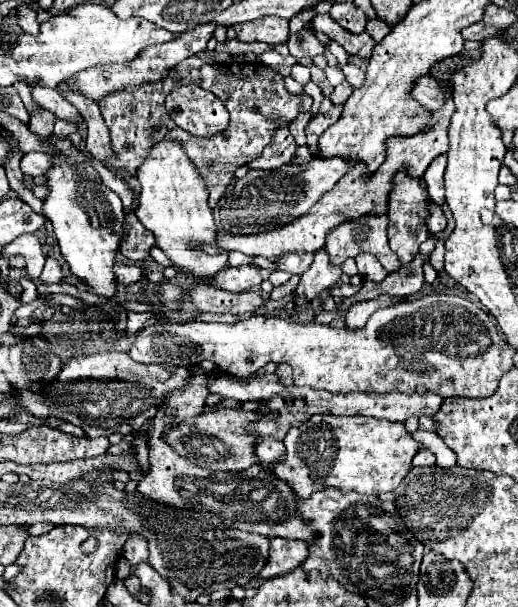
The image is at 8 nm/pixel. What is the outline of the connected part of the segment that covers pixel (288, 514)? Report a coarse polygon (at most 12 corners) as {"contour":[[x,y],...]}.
{"contour":[[194,380],[148,428],[150,500],[266,538],[312,540],[296,498],[262,466],[210,472],[162,434],[204,412]]}

